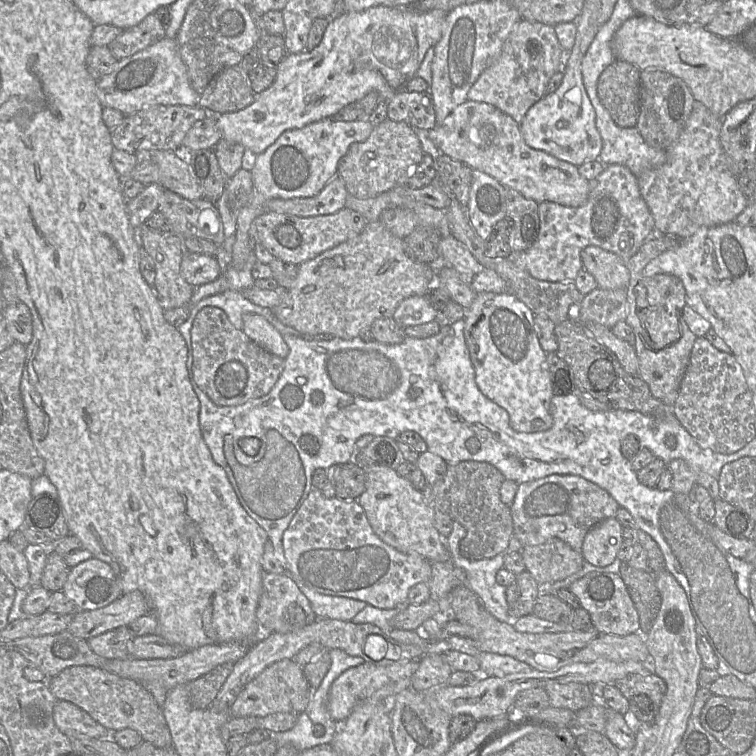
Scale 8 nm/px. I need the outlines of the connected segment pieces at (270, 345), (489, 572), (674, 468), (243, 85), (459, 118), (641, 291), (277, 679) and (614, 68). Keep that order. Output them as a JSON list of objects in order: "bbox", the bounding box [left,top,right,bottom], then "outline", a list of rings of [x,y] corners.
[{"bbox":[242,314,289,359],"outline":[[[244,314],[242,331],[254,343],[278,357],[285,359],[289,353],[283,335],[261,315]]]},{"bbox":[445,521,514,625],"outline":[[[454,521],[450,535],[445,539],[452,562],[465,571],[467,586],[481,599],[487,611],[501,622],[514,625],[509,613],[506,588],[497,583],[496,573],[504,567],[503,553],[492,558],[470,560],[460,551],[460,541],[466,536],[466,529]]]},{"bbox":[667,459,720,500],"outline":[[[673,459],[667,464],[667,468],[673,476],[671,490],[674,493],[689,494],[695,485],[702,485],[709,492],[710,497],[715,500],[720,498],[719,483],[708,473],[695,473],[682,459]]]},{"bbox":[199,65,256,114],"outline":[[[240,65],[221,70],[207,85],[200,96],[199,106],[207,108],[215,114],[237,112],[251,105],[256,99],[256,93],[251,87],[249,74]]]},{"bbox":[429,100,591,208],"outline":[[[466,100],[457,106],[442,124],[429,130],[429,137],[441,153],[468,165],[471,169],[489,174],[502,186],[512,188],[538,204],[550,201],[575,208],[585,204],[588,199],[591,183],[580,175],[577,166],[528,146],[519,124],[511,116],[488,103]]]},{"bbox":[625,235,697,407],"outline":[[[655,235],[626,262],[630,282],[627,287],[628,314],[625,321],[635,335],[638,377],[649,386],[651,394],[656,399],[671,407],[677,399],[697,337],[689,330],[683,317],[686,292],[682,281],[670,274],[645,277],[643,269],[657,256],[677,245],[678,240],[667,235]]]},{"bbox":[230,659,313,717],"outline":[[[283,659],[266,667],[239,693],[230,707],[231,717],[266,717],[278,712],[303,713],[311,698],[313,688],[294,659]]]},{"bbox":[598,60,640,128],"outline":[[[615,60],[598,79],[598,97],[619,127],[631,128],[637,124],[640,72],[631,63]]]}]

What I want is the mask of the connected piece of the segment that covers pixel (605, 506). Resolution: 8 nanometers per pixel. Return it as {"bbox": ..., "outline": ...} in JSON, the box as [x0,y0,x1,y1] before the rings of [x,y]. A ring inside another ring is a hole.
{"bbox":[510,474,620,552],"outline":[[[553,474],[518,484],[510,505],[513,537],[524,546],[535,546],[558,538],[576,551],[582,552],[587,532],[607,518],[615,518],[620,505],[604,489],[578,475]]]}

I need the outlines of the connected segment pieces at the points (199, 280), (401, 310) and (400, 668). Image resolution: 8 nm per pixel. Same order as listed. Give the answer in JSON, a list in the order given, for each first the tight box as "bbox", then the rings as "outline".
[{"bbox":[181,252,221,287],"outline":[[[185,252],[181,261],[181,275],[193,287],[215,281],[221,269],[214,256]]]},{"bbox":[393,296,437,328],"outline":[[[410,296],[400,302],[393,319],[403,328],[434,321],[437,311],[431,305],[428,296]]]},{"bbox":[327,660,419,723],"outline":[[[387,660],[365,662],[343,672],[332,683],[327,708],[333,720],[342,723],[353,708],[368,698],[393,699],[401,691],[411,687],[411,677],[419,667],[419,660],[410,660],[407,663],[388,663]]]}]

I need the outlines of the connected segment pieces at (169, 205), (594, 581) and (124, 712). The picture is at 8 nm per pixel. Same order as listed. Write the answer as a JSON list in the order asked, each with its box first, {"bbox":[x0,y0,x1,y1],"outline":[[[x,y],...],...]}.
[{"bbox":[157,190,225,246],"outline":[[[164,190],[157,211],[164,215],[172,232],[182,239],[203,238],[218,246],[225,240],[221,215],[216,204],[209,200],[188,200]]]},{"bbox":[569,572,640,636],"outline":[[[590,572],[571,584],[569,590],[589,614],[595,629],[616,636],[627,636],[640,630],[639,615],[619,574]]]},{"bbox":[46,665,173,748],"outline":[[[88,665],[66,668],[46,682],[57,700],[78,706],[111,733],[129,728],[137,731],[143,741],[150,742],[158,748],[173,747],[162,707],[156,703],[143,684],[120,677],[100,667]]]}]

